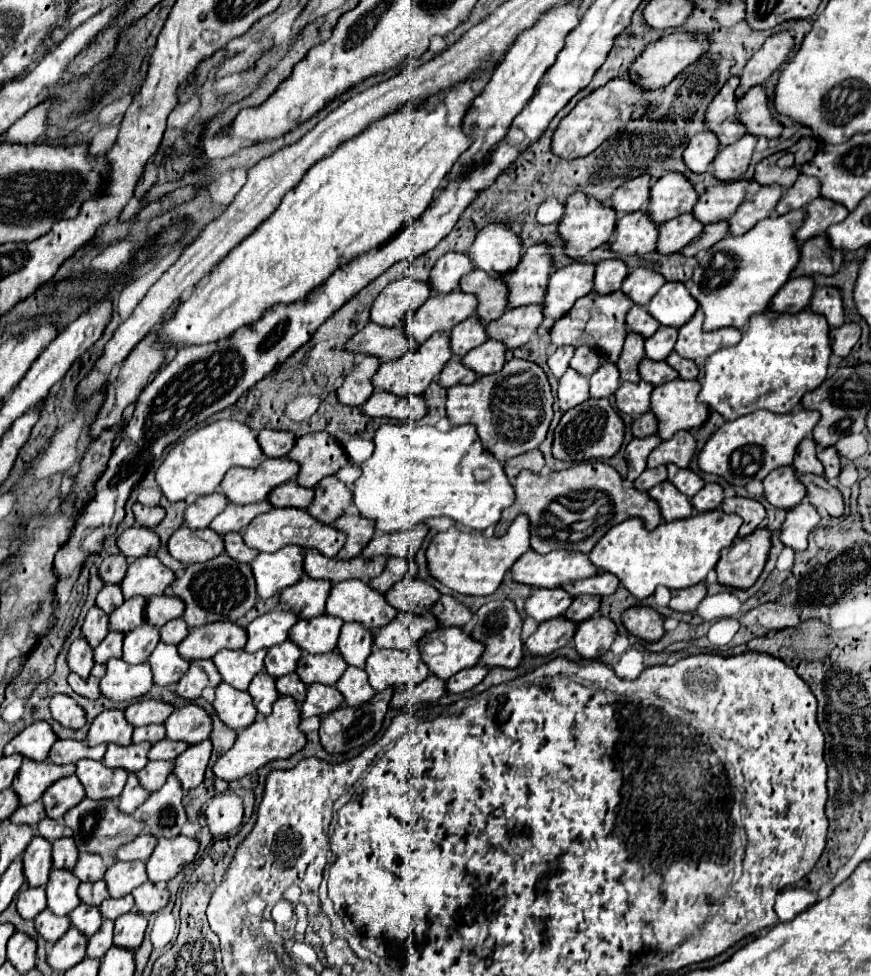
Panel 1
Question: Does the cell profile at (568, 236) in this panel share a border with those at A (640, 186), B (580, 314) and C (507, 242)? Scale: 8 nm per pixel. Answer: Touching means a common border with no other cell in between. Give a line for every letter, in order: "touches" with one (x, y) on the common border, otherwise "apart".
A: touches (612, 208)
B: apart
C: apart

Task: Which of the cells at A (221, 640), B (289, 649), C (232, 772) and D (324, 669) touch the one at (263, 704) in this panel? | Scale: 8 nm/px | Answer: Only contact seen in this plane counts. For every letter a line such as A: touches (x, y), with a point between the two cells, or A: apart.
A: apart
B: touches (269, 675)
C: touches (271, 708)
D: apart

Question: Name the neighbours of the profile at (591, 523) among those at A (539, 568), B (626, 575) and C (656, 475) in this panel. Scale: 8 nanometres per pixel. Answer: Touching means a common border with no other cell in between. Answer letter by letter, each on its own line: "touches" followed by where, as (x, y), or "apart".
A: touches (557, 549)
B: touches (623, 522)
C: touches (639, 490)

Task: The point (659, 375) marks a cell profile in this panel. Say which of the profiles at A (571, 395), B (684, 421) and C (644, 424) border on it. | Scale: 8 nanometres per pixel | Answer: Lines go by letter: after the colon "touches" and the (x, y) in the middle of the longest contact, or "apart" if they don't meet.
A: apart
B: touches (666, 382)
C: apart

